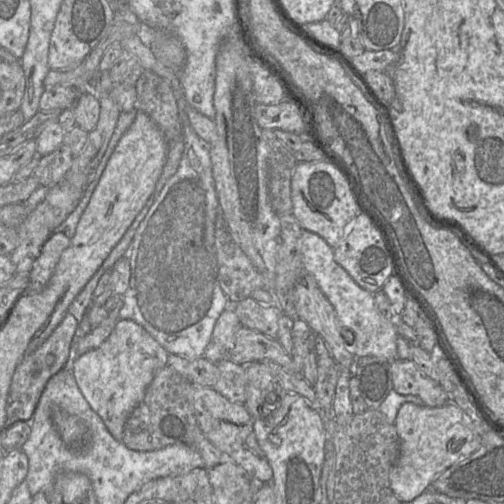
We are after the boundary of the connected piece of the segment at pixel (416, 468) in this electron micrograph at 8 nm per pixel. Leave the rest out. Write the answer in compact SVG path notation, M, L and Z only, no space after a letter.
M448 402L440 407L404 403L397 413L394 426L400 440L400 453L390 470L389 480L392 491L401 502L410 502L423 494L443 471L473 454L481 443L481 436L475 432L469 416L454 402Z

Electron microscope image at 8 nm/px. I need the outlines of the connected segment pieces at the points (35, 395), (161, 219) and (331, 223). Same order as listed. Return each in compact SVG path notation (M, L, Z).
M68 311L52 334L18 364L7 397L4 429L19 420L29 421L32 418L48 380L60 371L68 360L72 339L78 323L73 314Z
M186 114L181 115L181 123L183 124L184 137L184 153L175 174L167 181L159 196L156 198L147 215L139 224L133 240L127 248L124 256L129 260L131 267L131 277L129 287L123 295L123 306L119 312L119 320L128 319L133 320L141 325L169 354L183 357L187 360L195 360L203 357L205 348L212 340L212 333L215 323L221 313L229 306L229 299L224 294L218 282L218 266L215 252L209 253L204 245L204 224L205 224L205 188L211 188L211 181L215 188L215 181L213 178L213 168L210 156L210 144L200 138L189 124Z
M324 160L296 164L291 179L291 197L293 215L300 227L318 234L332 248L342 242L352 222L360 214L349 184L332 164Z

